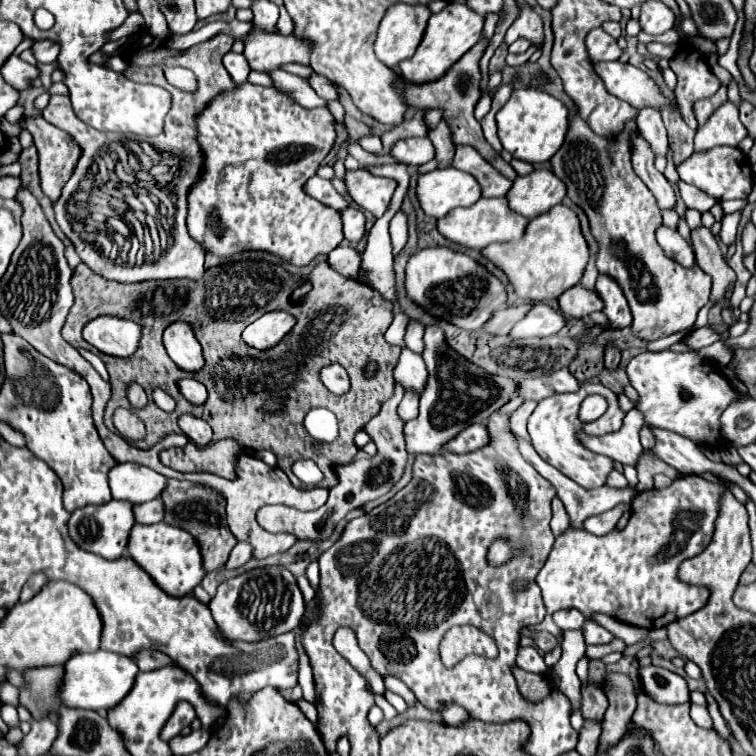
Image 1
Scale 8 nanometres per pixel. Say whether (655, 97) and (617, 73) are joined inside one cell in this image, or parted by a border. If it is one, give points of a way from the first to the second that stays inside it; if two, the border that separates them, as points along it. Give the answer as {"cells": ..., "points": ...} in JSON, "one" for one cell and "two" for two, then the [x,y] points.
{"cells":"one","points":[[636,87]]}

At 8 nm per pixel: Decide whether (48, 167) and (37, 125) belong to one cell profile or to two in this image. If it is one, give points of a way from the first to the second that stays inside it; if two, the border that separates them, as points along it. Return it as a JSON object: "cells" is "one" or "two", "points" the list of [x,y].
{"cells":"one","points":[[47,144]]}

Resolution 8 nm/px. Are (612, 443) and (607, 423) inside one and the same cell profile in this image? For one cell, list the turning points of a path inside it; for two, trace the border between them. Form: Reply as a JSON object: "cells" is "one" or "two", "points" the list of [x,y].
{"cells":"two","points":[[581,431],[585,431],[590,435],[607,435],[610,433],[618,432],[623,427],[623,422],[626,418],[626,413]]}

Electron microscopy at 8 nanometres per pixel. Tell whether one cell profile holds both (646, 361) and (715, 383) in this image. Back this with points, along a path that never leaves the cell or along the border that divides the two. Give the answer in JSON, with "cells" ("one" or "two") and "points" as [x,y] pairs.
{"cells":"one","points":[[682,375]]}

